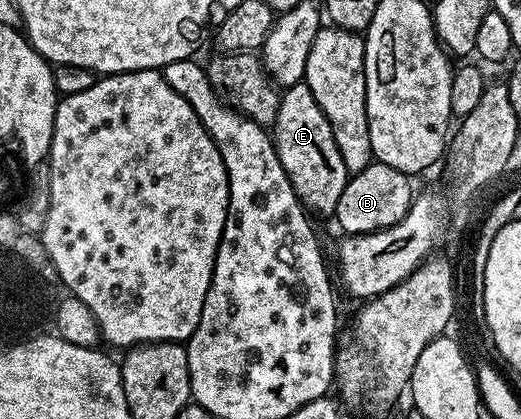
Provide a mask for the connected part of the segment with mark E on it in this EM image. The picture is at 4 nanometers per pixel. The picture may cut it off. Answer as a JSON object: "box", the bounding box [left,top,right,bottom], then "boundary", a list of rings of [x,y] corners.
{"box":[272,83,348,217],"boundary":[[[305,83],[291,85],[281,94],[278,114],[272,126],[272,140],[303,209],[311,214],[319,213],[322,217],[334,215],[348,174],[344,159],[340,159],[340,147],[336,147],[336,139],[332,139],[332,127],[328,127],[328,119],[324,111],[320,111],[316,95],[312,95]]]}

